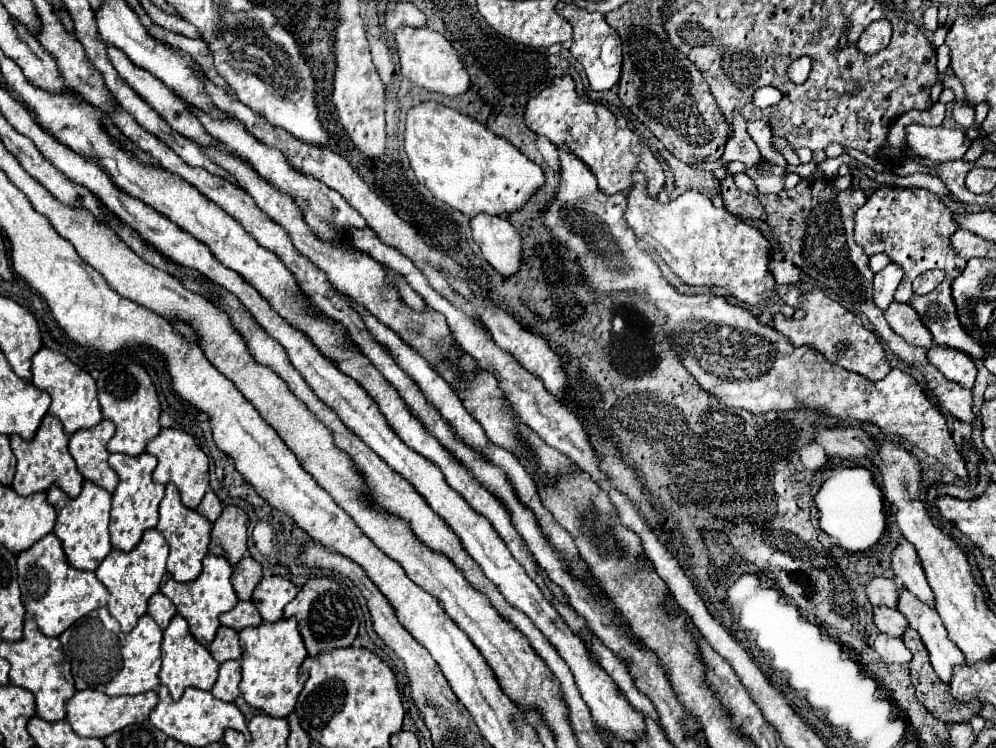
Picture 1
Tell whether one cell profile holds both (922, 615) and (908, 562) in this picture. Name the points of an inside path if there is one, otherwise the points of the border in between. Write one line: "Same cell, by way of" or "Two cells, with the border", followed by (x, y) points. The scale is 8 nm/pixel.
Two cells, with the border (897, 584), (902, 584), (907, 590), (910, 590), (917, 598), (919, 598), (919, 600), (921, 600), (921, 602), (924, 602), (926, 605), (935, 607)

